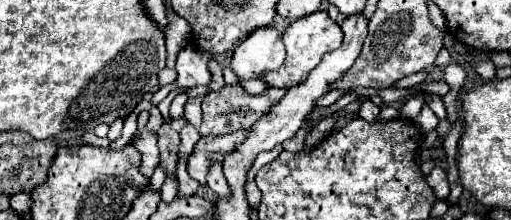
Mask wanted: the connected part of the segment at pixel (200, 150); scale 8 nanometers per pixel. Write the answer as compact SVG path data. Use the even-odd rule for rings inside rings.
M237 130L233 134L227 136L201 136L199 142L193 146L193 152L187 158L187 170L189 176L199 180L201 184L205 184L205 176L207 170L211 166L211 162L221 162L221 158L225 158L231 150L235 150L235 146L239 142L243 142L247 130Z

